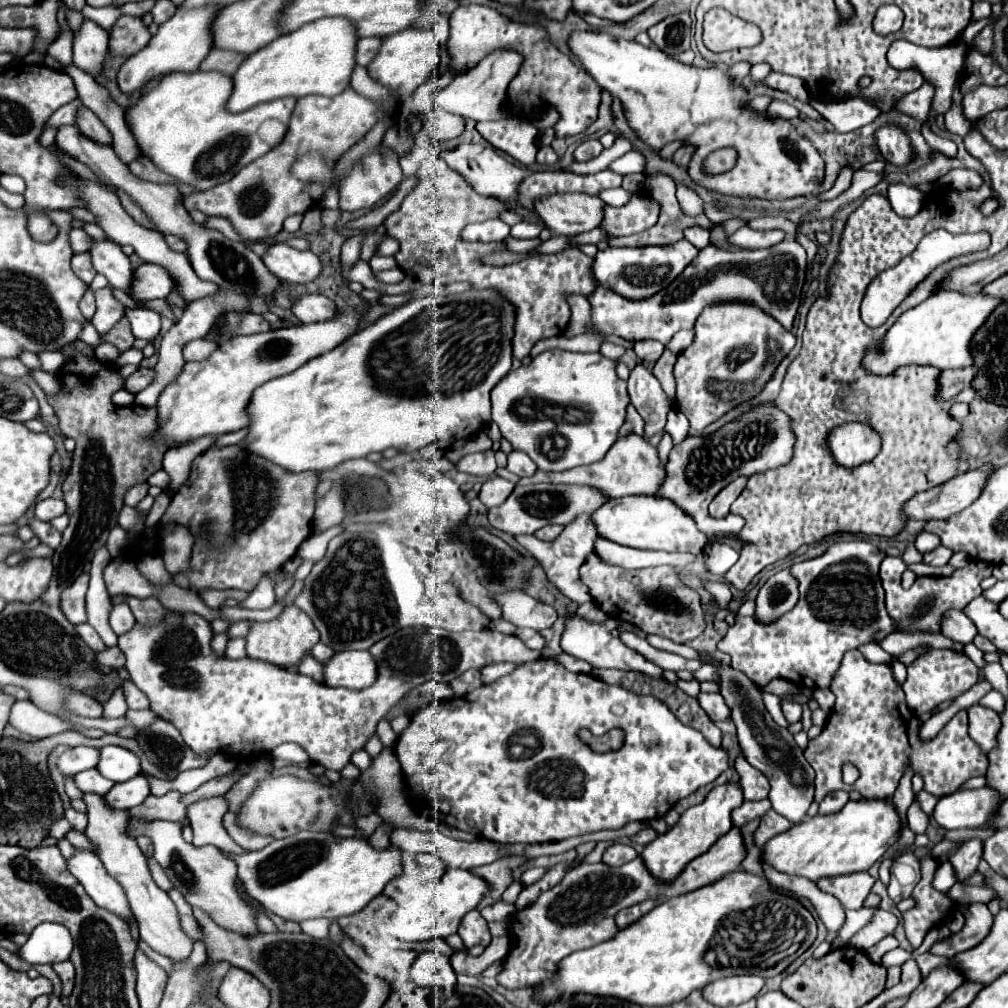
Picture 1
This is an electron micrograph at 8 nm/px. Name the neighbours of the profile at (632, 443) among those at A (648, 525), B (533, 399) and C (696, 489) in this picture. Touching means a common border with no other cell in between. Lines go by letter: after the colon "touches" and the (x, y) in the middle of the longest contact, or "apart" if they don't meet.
A: touches (630, 495)
B: touches (578, 465)
C: touches (662, 479)

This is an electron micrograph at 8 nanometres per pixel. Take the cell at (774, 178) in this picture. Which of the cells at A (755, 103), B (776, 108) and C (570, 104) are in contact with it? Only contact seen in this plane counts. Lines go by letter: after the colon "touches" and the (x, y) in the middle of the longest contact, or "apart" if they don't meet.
A: touches (752, 110)
B: touches (774, 116)
C: touches (590, 75)

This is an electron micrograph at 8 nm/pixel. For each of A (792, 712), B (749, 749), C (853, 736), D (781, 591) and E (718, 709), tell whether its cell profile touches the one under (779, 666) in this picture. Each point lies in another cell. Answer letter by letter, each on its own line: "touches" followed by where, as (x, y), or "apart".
A: apart
B: touches (744, 674)
C: touches (839, 665)
D: touches (790, 609)
E: apart

